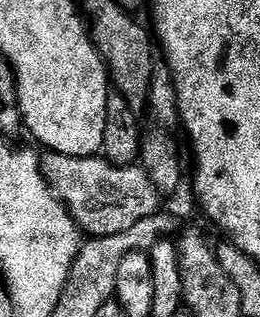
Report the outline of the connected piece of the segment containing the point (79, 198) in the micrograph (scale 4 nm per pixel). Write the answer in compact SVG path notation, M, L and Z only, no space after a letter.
M47 152L44 167L57 196L81 222L91 238L120 235L120 231L136 227L140 219L159 212L160 192L141 164L119 165L102 155L65 157L62 153Z

